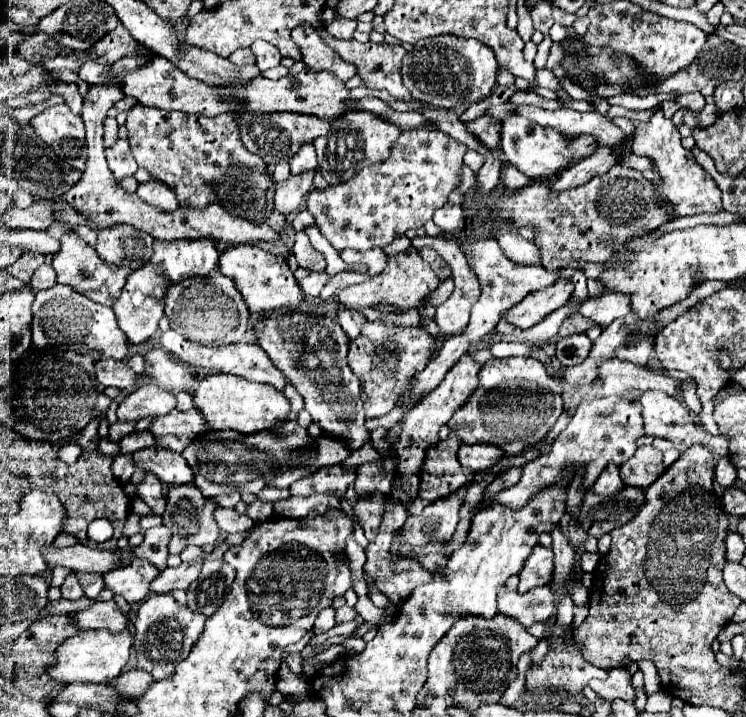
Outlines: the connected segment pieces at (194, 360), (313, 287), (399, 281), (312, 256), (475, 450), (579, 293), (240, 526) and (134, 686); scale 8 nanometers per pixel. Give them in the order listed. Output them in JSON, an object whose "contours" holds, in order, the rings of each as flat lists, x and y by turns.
{"contours":[[[170,329,168,333,162,335,162,347,170,355,178,357,180,361,184,361,184,363,188,363,192,367,200,367,200,371,204,371,204,373,232,373,232,375,240,375,240,377,246,377,248,381,270,383,280,393,288,385,288,379,272,365,272,361,266,357,266,353,262,353,262,349,258,349,258,345,232,343,232,345,220,345,220,347,204,347,204,345,198,345,198,343,190,343,182,335,178,335,174,329]],[[310,273,310,275,304,277,298,285,300,285,300,289,304,291,304,295,308,295,308,297,318,297,320,291,322,291,322,287,326,285,326,281,328,281,326,273]],[[410,247,408,251,402,251,398,255,388,257,388,263,386,263,384,271,378,273,376,277,368,277,360,285,346,287,346,291,340,293,340,303,346,309,360,309,360,307,370,307,376,301,390,301,390,303,400,305,404,311,408,311,418,301,424,301,424,297,428,293,432,293,438,285,440,285,440,279,434,275,430,265,426,265,426,261,422,261,418,251,414,247]],[[304,231,296,233,296,243,294,243,294,257,298,259,298,265,308,269,308,271,324,271,326,269,326,259,320,251,316,251,310,245,310,239]],[[490,443,460,445,458,449,458,461,476,473,484,473,486,469,494,467,502,459,502,455,504,451,498,445,490,445]],[[576,269,574,275,572,275,572,281,574,281,574,291,571,300,580,304,589,297,587,278,584,277,584,271,582,271,582,269]],[[218,507,218,513,214,513,218,527,222,529,222,533,242,533,242,531,250,531,254,527,254,521,246,515,238,515,234,509,224,509]],[[132,669,128,673,122,673,122,677,118,677,118,681,114,681,110,685,114,685,118,689,118,693,126,693,132,699,136,699,136,697,142,697,148,691,152,681,154,679,152,679,150,673,140,671,140,669]]]}

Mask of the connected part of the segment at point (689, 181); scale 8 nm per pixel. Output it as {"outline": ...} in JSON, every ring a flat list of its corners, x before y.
{"outline":[[658,109,648,123,634,121,634,125,636,125,636,139,632,145,632,153,648,157,654,163,654,171,660,177,658,201,668,203,672,207,674,217,722,211,722,195,716,181,696,163,694,155,682,147,678,129,670,119,664,117,662,109]]}

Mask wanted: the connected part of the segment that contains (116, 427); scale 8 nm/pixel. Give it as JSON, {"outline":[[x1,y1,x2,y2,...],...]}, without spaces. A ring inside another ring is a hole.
{"outline":[[116,421,116,423,112,423,112,425,110,425,110,431,108,431,108,439,114,441,114,443,118,443,124,435,128,435,128,433,134,431,134,425,136,425,134,421,128,421,128,423]]}

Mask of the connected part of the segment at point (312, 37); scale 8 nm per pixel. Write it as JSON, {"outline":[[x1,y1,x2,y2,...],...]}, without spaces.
{"outline":[[300,25,292,33,296,45,300,45,302,61,308,65,310,71,332,71,338,75,338,79,348,81,358,73,356,65,344,61,336,51,332,51,318,35,316,29,310,25]]}

